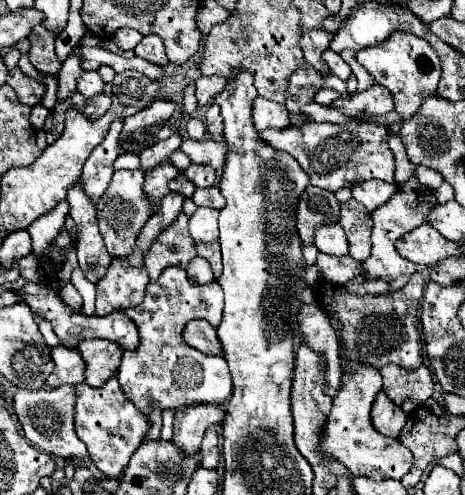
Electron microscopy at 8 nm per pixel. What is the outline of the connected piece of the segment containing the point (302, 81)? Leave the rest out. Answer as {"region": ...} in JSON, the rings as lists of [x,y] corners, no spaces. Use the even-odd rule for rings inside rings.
{"region":[[[308,63],[300,65],[298,71],[294,73],[290,85],[288,85],[288,99],[286,99],[286,109],[290,111],[290,121],[292,125],[304,125],[308,123],[306,115],[300,111],[304,105],[314,101],[314,95],[320,89],[334,89],[338,93],[342,93],[342,97],[350,97],[348,89],[346,89],[346,81],[328,75],[328,77],[318,77],[318,73],[314,73],[314,69],[310,69]]]}

